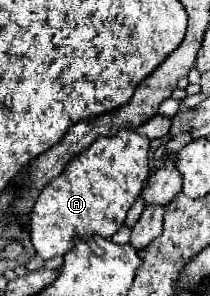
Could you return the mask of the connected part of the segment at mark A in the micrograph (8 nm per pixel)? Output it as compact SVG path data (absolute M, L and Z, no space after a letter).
M118 130L116 136L110 136L110 138L102 136L88 150L84 150L82 154L76 154L66 164L66 170L62 170L62 174L54 178L54 182L44 186L44 190L40 192L34 204L34 210L30 214L30 224L32 224L30 234L32 234L32 244L36 248L36 254L48 260L70 252L74 248L74 240L84 240L88 244L94 244L94 236L110 238L124 224L126 212L138 200L140 190L150 176L148 148L150 148L150 140L142 138L142 134L134 130Z

